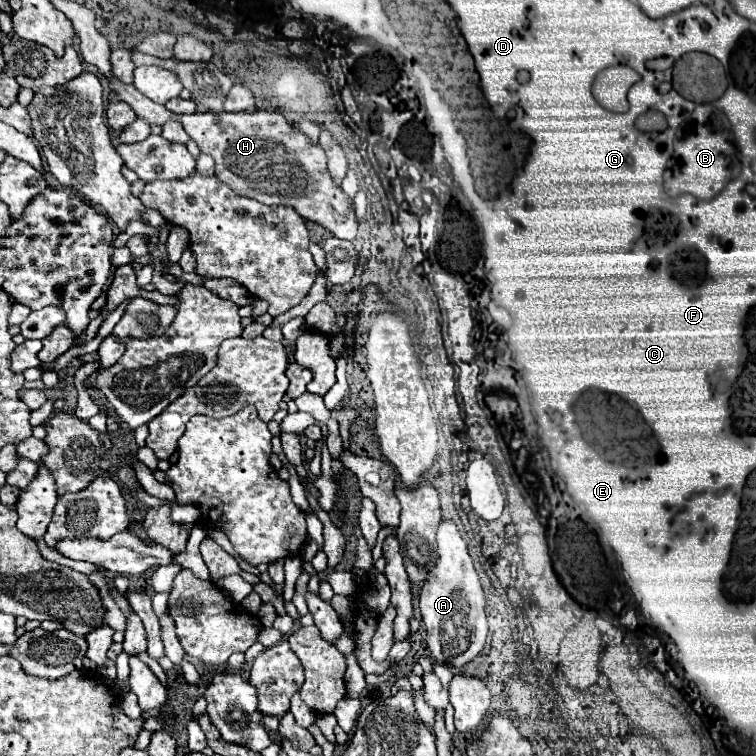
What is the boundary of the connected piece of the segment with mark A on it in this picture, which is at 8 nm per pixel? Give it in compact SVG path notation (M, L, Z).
M442 520L438 526L438 562L430 578L422 586L420 612L426 624L426 642L432 658L440 664L450 664L462 670L482 648L488 636L486 598L478 580L478 572L468 554L468 546L452 520Z

